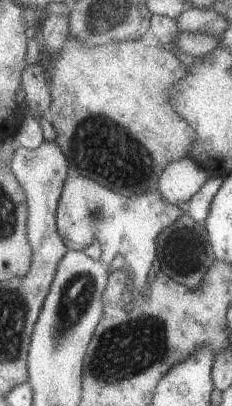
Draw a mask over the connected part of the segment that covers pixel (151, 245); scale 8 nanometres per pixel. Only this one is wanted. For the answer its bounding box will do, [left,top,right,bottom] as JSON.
[55,177,184,293]

